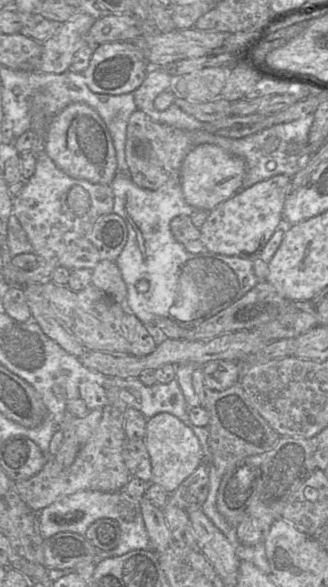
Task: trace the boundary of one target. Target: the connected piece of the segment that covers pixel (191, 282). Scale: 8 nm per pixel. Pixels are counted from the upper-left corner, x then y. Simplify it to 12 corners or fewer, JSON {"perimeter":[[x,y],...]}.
{"perimeter":[[180,174],[109,186],[127,243],[115,261],[145,327],[193,328],[259,282],[251,260],[190,253],[170,222],[209,213]]}

